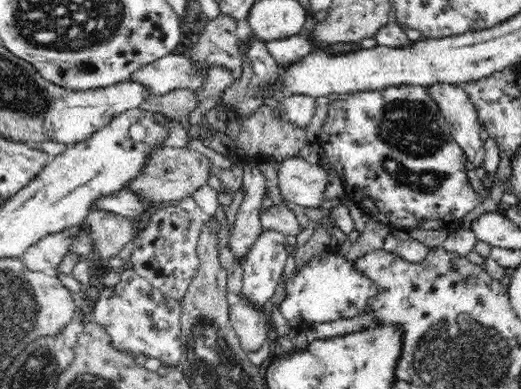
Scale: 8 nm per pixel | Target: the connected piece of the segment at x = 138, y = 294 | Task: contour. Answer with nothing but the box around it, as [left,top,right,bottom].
[88,266,183,367]

